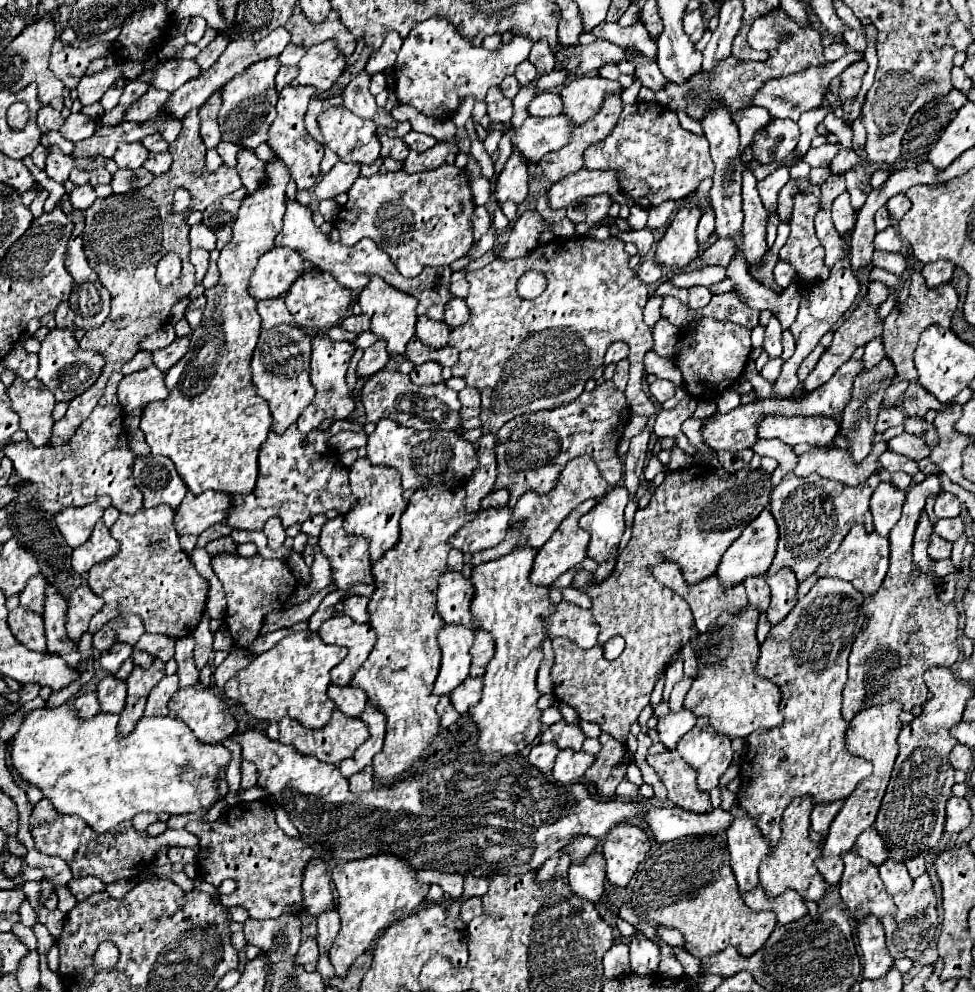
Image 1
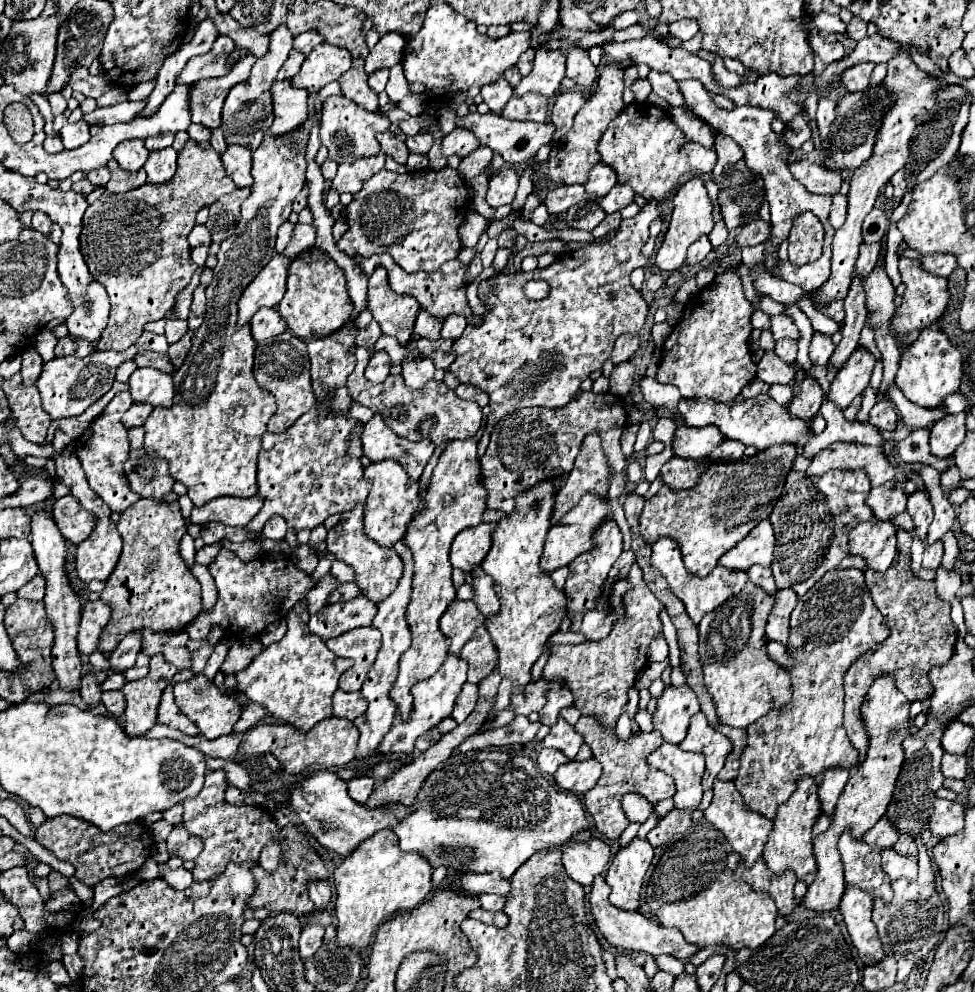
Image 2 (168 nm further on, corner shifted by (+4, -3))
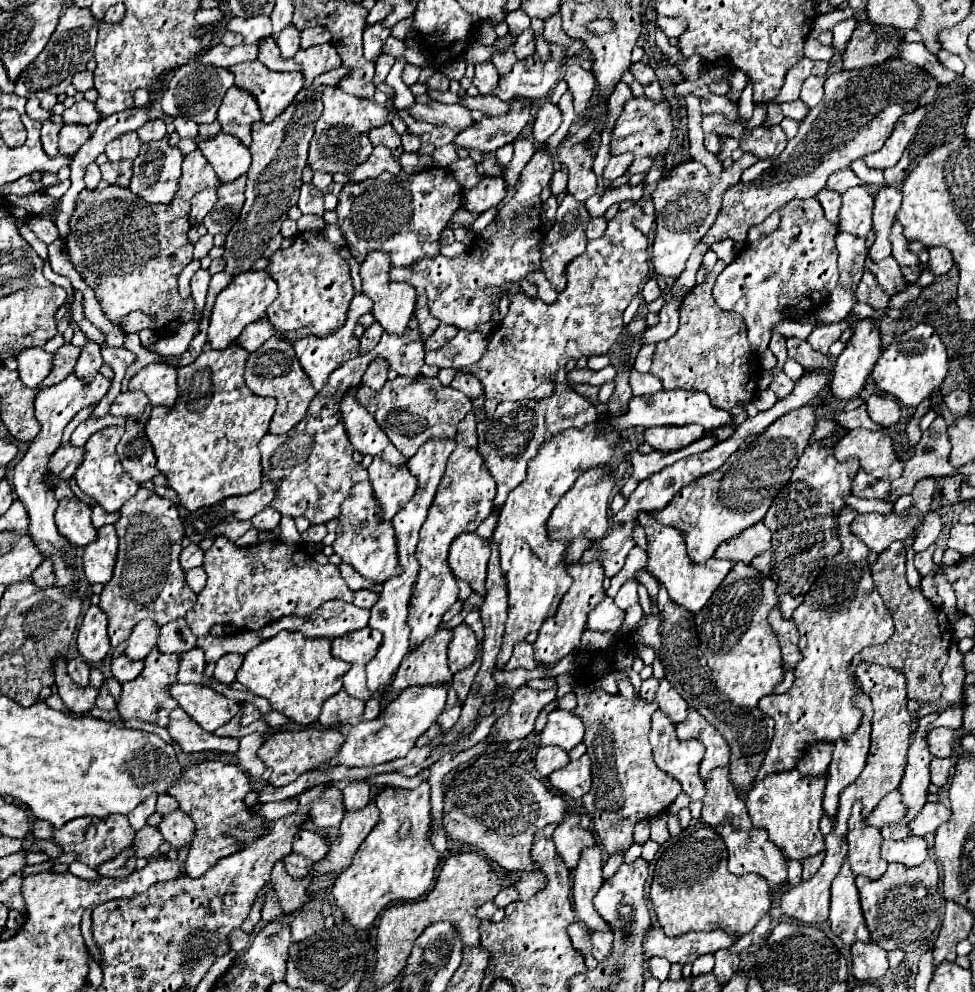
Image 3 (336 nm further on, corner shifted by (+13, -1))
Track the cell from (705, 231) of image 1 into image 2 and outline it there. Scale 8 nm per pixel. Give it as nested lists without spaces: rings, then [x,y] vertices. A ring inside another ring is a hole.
[[[708,236],[700,238],[698,242],[694,242],[694,244],[688,248],[688,260],[686,260],[686,264],[688,264],[688,268],[690,268],[692,274],[698,272],[698,266],[704,262],[704,258],[710,254],[710,250],[712,250],[712,244],[710,244]]]

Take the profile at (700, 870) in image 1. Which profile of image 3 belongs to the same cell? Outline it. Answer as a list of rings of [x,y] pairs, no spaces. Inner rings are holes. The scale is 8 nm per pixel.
[[[699,828],[673,838],[655,862],[655,876],[649,898],[659,926],[667,936],[715,928],[729,936],[749,934],[771,908],[771,888],[759,874],[735,876],[727,870],[727,846],[713,828]]]

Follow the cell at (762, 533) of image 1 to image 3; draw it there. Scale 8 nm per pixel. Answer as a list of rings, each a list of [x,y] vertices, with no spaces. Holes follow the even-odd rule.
[[[757,522],[749,526],[749,530],[743,530],[737,538],[723,542],[715,550],[715,558],[749,564],[755,556],[763,554],[769,548],[771,548],[771,532],[769,528],[765,528],[763,522]]]

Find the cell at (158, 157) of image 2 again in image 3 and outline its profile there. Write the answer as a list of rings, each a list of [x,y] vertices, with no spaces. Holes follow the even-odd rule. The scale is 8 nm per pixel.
[[[167,138],[141,144],[129,190],[153,204],[171,202],[181,176],[181,158],[179,148],[169,146]]]

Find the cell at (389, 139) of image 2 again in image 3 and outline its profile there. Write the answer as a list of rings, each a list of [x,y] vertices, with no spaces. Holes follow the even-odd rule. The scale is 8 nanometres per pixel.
[[[389,122],[383,124],[383,126],[379,126],[379,128],[373,128],[373,130],[369,132],[371,144],[373,144],[373,146],[389,146],[395,158],[401,156],[401,140],[399,140],[399,138],[401,138],[401,136],[393,130],[393,126],[391,126]]]

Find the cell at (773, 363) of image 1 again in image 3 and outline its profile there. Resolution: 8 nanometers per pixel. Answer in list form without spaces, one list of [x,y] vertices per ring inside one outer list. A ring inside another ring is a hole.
[[[767,388],[767,390],[757,392],[757,398],[755,398],[757,410],[767,410],[767,408],[771,408],[775,402],[777,402],[777,394],[775,394],[773,390]]]

